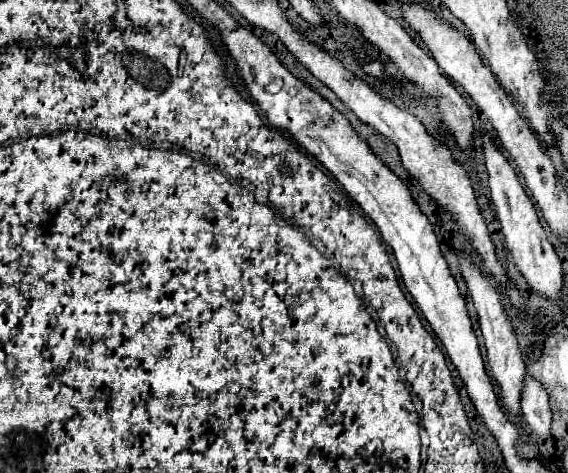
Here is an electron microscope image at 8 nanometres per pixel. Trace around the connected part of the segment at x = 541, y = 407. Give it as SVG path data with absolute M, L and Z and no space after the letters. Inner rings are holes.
M527 374L525 378L525 390L521 400L521 410L525 416L525 422L533 428L537 436L543 440L551 440L551 410L549 410L549 396L543 390L543 386Z

